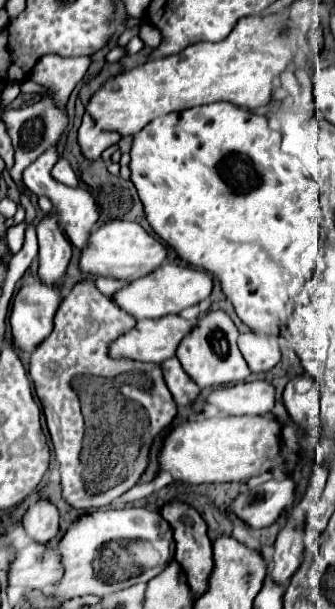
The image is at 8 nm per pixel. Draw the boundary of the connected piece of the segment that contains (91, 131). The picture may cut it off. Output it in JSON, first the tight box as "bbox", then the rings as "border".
{"bbox":[77,113,119,161],"border":[[[85,113],[83,117],[83,123],[77,131],[77,143],[81,147],[81,153],[85,159],[89,161],[97,161],[101,157],[101,153],[109,147],[109,145],[115,145],[119,143],[119,135],[117,133],[105,133],[101,129],[95,127],[93,119],[89,117],[89,113]]]}

